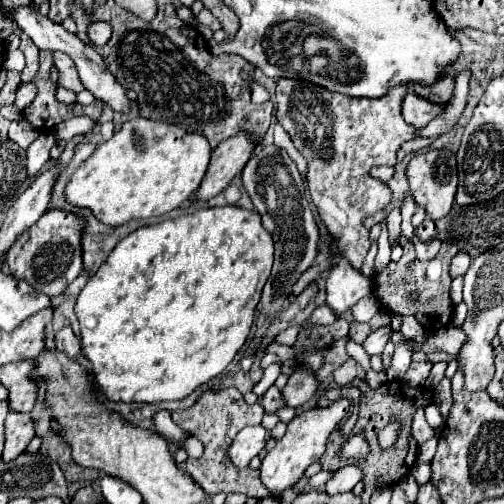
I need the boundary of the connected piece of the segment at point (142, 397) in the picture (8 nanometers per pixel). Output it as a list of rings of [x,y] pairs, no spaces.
[[[225,205],[225,207],[213,207],[213,209],[199,209],[193,215],[183,215],[177,219],[167,219],[157,225],[139,227],[131,235],[127,235],[119,245],[111,251],[107,261],[99,267],[99,271],[91,277],[91,281],[83,287],[75,313],[81,325],[81,351],[85,359],[91,363],[91,373],[95,377],[95,389],[103,393],[105,401],[123,401],[123,403],[161,403],[161,401],[181,401],[189,397],[197,387],[209,383],[213,377],[221,375],[225,367],[233,361],[237,351],[243,347],[243,343],[249,337],[255,307],[261,299],[261,289],[271,273],[273,265],[273,239],[263,229],[259,215],[255,211],[237,207],[237,205]]]

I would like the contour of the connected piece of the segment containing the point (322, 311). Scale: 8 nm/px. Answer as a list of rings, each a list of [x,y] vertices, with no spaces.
[[[327,305],[317,307],[309,317],[309,325],[331,325],[333,321],[335,321],[335,315]]]

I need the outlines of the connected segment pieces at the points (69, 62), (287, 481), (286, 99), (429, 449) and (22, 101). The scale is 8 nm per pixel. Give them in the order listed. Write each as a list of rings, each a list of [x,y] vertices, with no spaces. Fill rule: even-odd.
[[[53,53],[53,57],[55,57],[55,67],[59,71],[57,85],[67,87],[67,89],[71,89],[75,93],[83,91],[83,83],[77,77],[77,69],[71,57],[67,53]]]
[[[339,399],[335,401],[331,407],[325,409],[311,409],[305,411],[301,415],[297,415],[295,419],[291,419],[287,423],[287,433],[283,435],[281,441],[275,443],[275,447],[265,455],[263,465],[261,465],[261,481],[267,487],[267,491],[271,491],[273,497],[281,497],[285,489],[291,489],[297,485],[297,481],[303,477],[305,469],[319,461],[321,455],[325,453],[325,443],[327,437],[331,435],[331,431],[339,425],[339,421],[343,419],[343,415],[349,409],[349,401],[347,399]]]
[[[279,79],[277,91],[275,91],[275,115],[283,129],[289,133],[291,141],[303,153],[307,159],[309,171],[307,171],[307,187],[311,193],[311,199],[317,207],[319,217],[327,225],[327,229],[337,237],[339,251],[347,255],[347,259],[357,259],[353,265],[361,269],[363,259],[371,247],[369,243],[369,229],[363,227],[363,219],[367,215],[373,215],[375,211],[385,209],[391,203],[391,191],[385,183],[379,179],[373,179],[369,175],[369,169],[373,165],[395,166],[397,164],[397,149],[401,143],[415,139],[417,131],[411,129],[401,117],[401,101],[407,93],[407,85],[399,85],[399,89],[391,89],[387,97],[381,99],[349,99],[337,93],[327,93],[325,89],[319,89],[307,81],[291,81],[291,79]]]
[[[436,436],[432,437],[425,443],[419,446],[417,461],[420,462],[430,462],[436,453],[438,446],[438,438]]]
[[[21,83],[21,87],[17,89],[17,101],[14,104],[19,111],[23,111],[27,105],[31,105],[35,95],[37,95],[37,87],[33,83]]]

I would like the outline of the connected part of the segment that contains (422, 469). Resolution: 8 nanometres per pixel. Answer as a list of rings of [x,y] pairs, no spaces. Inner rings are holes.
[[[417,463],[413,467],[413,475],[415,475],[415,479],[417,479],[419,485],[429,483],[429,479],[431,479],[431,465],[429,463]]]

